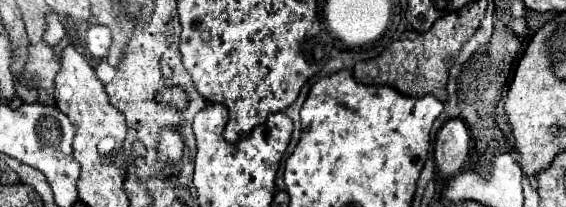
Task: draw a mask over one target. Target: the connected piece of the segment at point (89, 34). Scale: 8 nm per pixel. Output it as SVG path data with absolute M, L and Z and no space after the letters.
M92 24L88 30L86 30L86 48L90 50L90 54L94 58L104 58L108 56L108 50L110 50L110 44L112 44L112 34L106 26L100 26L100 24Z

